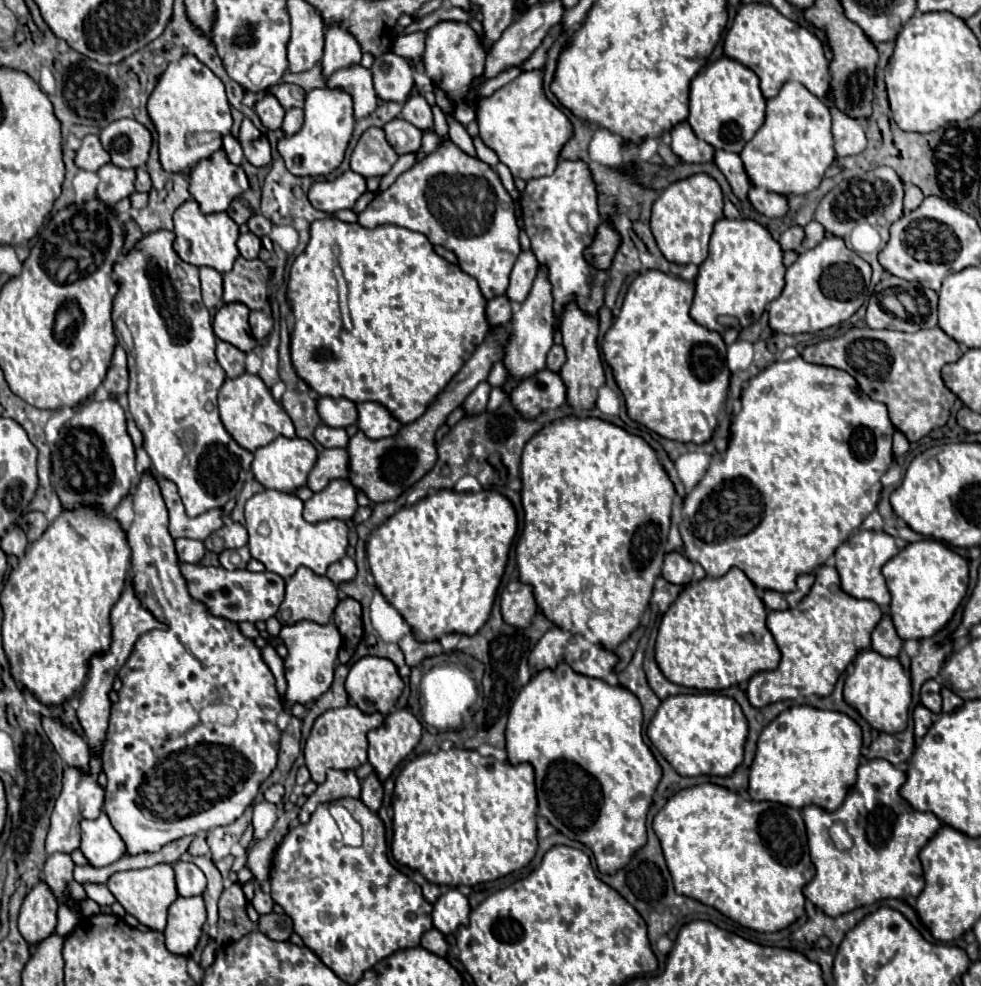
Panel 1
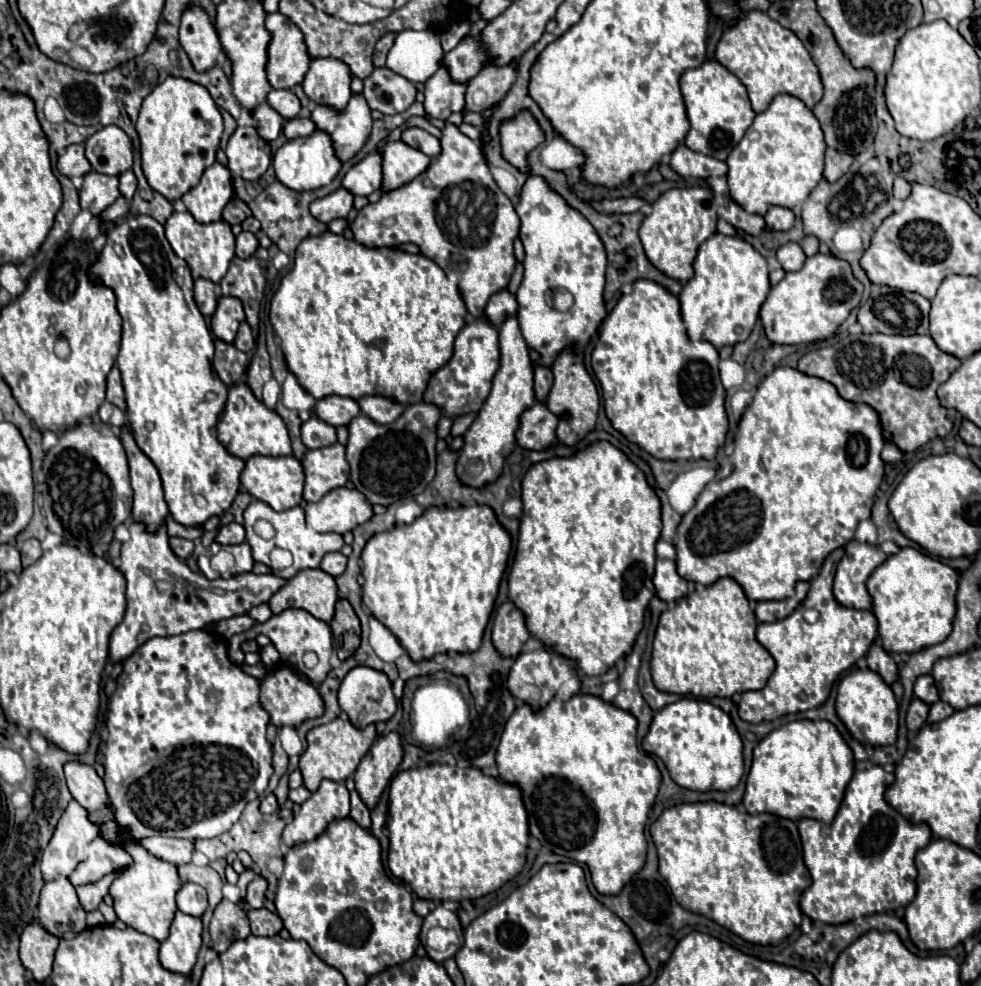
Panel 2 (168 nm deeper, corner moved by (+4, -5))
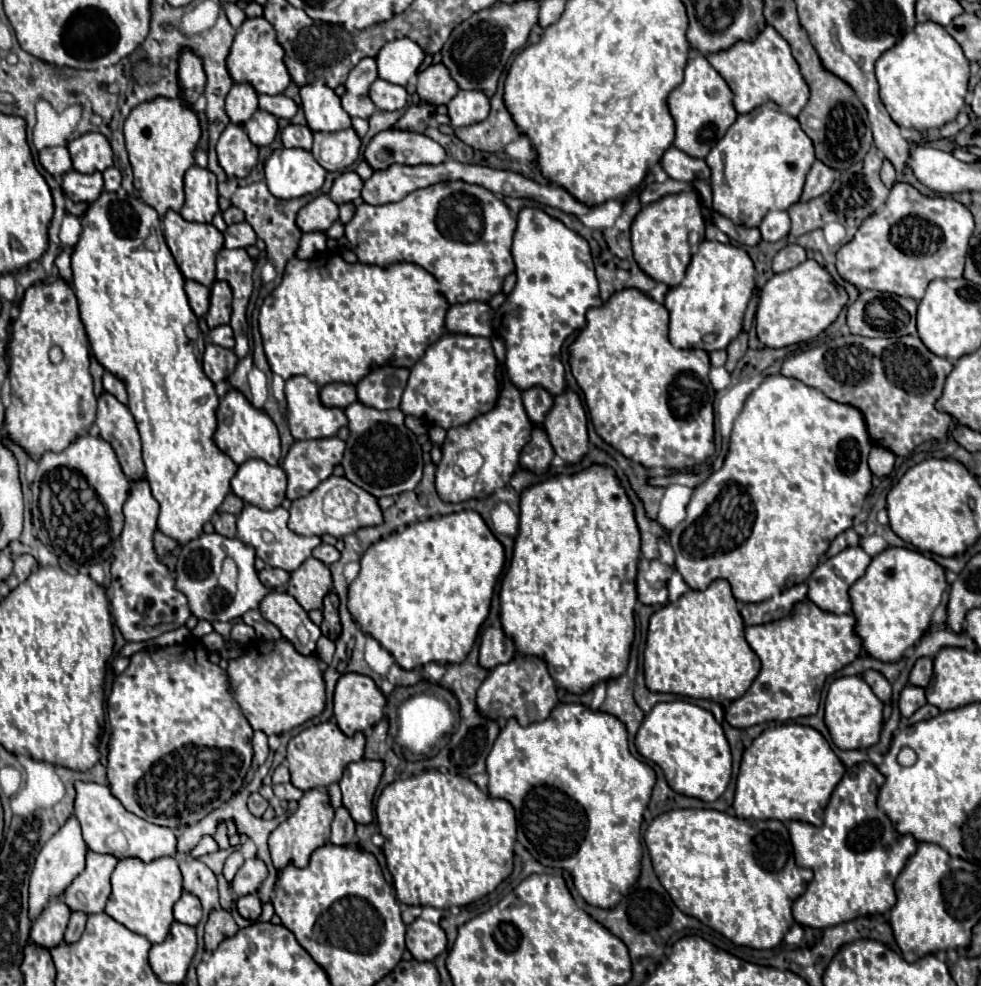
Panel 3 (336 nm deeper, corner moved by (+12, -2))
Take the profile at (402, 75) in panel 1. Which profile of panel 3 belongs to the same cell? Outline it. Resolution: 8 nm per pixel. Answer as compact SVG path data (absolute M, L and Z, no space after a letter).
M376 79L372 83L370 97L372 97L374 105L378 109L382 109L382 111L404 109L406 101L408 101L408 93L406 93L406 89L402 85L394 85L394 83L388 83L384 79Z

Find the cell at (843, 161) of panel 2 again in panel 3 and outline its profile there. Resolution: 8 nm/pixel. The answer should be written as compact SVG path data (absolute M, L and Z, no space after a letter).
M814 161L814 165L806 177L800 201L810 201L814 197L820 197L822 193L826 193L826 189L830 189L832 183L834 183L834 171L830 167L826 167L822 161Z

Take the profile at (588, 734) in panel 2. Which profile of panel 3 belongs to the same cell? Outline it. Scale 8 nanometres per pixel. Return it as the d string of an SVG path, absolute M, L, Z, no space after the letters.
M556 705L546 721L532 723L528 727L522 727L516 719L508 719L508 723L500 731L500 735L498 735L490 755L486 759L486 773L488 773L488 793L490 793L490 797L506 799L516 811L518 843L524 845L528 849L528 853L536 861L540 861L542 865L554 867L554 869L566 869L574 879L574 887L576 887L578 895L588 905L596 905L596 907L602 907L602 909L614 909L614 905L618 905L618 901L628 893L628 889L640 877L640 859L642 859L640 825L642 825L644 809L648 807L648 801L650 801L650 795L652 795L652 787L656 783L654 769L648 767L646 763L638 761L636 757L632 757L632 753L628 749L628 733L626 733L626 727L622 725L622 721L618 721L614 715L608 715L608 713L602 713L602 711L590 711L584 705Z

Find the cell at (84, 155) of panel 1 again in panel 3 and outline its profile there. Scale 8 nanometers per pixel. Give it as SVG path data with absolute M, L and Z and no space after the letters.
M48 147L38 153L40 165L54 177L60 179L66 171L72 169L72 159L66 147Z

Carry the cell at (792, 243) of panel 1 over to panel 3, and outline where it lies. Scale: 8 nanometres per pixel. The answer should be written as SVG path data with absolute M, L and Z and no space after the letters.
M786 245L784 249L780 249L772 261L772 269L774 273L782 273L788 271L796 265L800 265L802 261L806 261L806 251L800 245Z

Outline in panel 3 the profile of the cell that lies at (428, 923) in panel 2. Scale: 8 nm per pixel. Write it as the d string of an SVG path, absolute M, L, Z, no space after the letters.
M418 917L406 929L406 949L416 961L434 961L446 949L446 933L440 925Z

